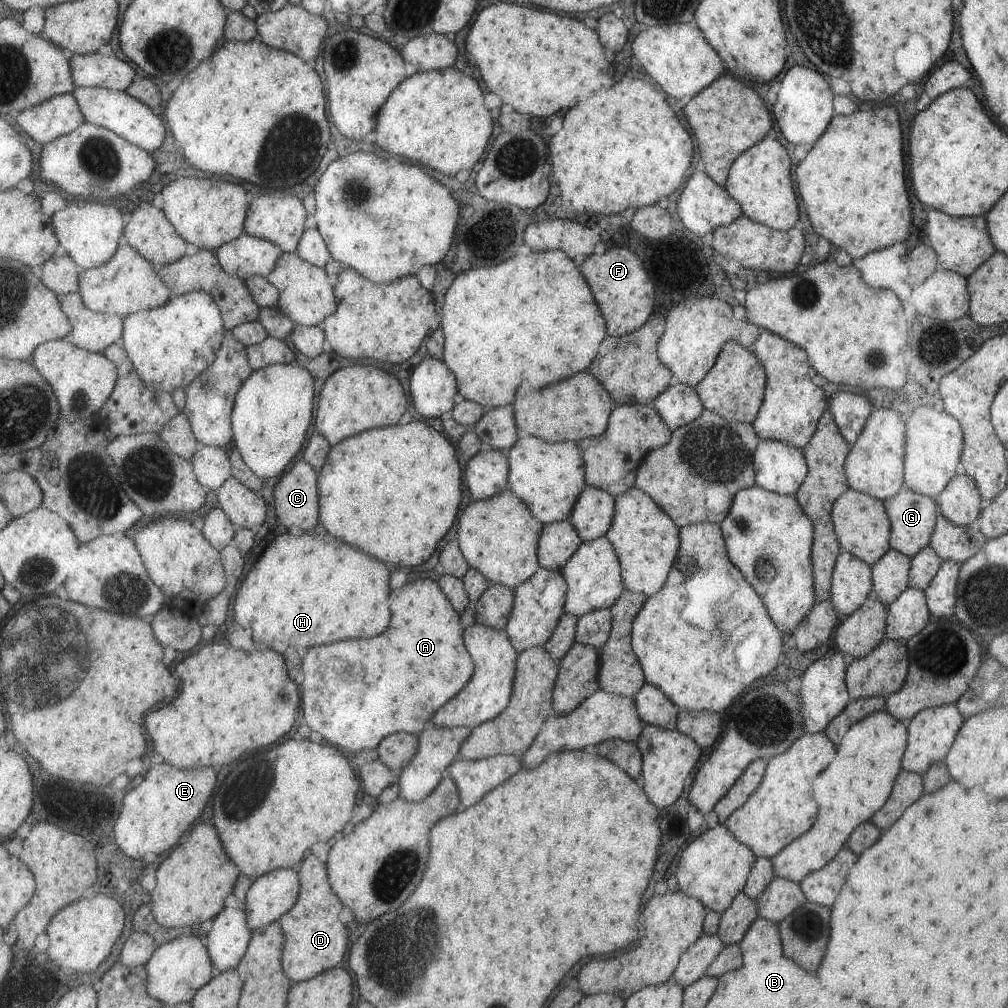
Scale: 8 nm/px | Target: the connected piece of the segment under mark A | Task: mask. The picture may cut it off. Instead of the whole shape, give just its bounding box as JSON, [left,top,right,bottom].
[301,578,476,755]

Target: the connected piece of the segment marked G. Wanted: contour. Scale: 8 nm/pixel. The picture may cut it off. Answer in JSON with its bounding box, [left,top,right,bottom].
[882,488,938,558]

